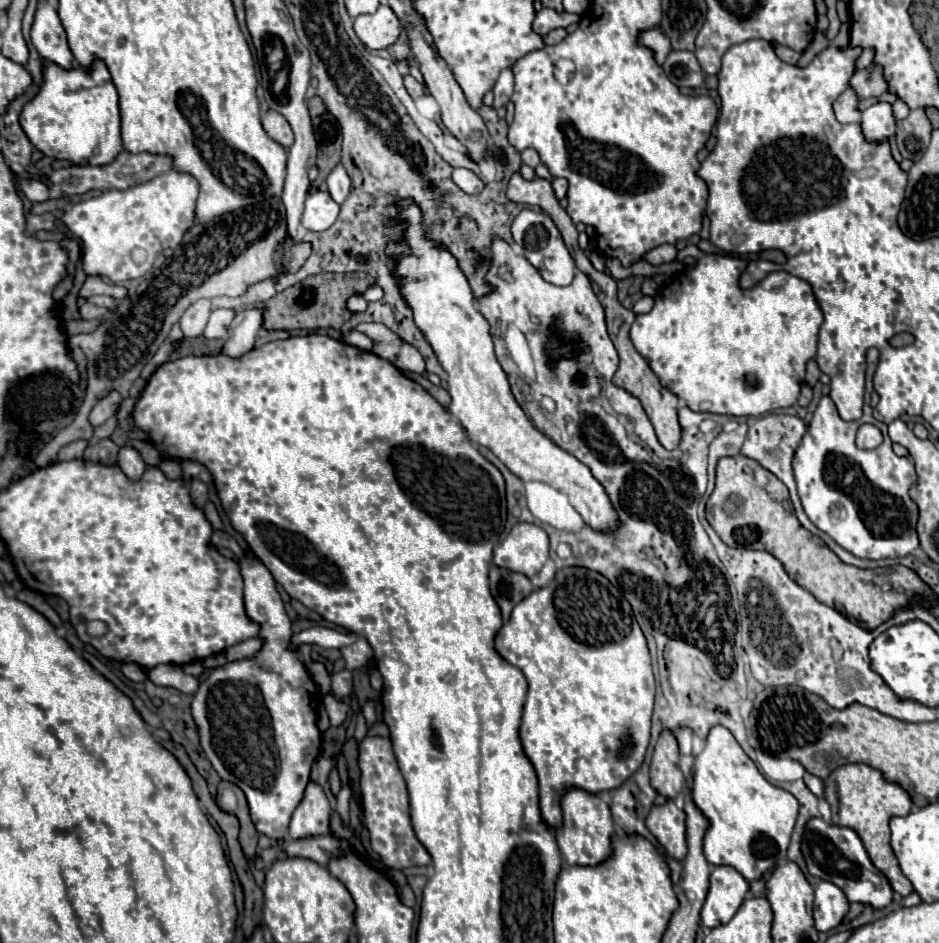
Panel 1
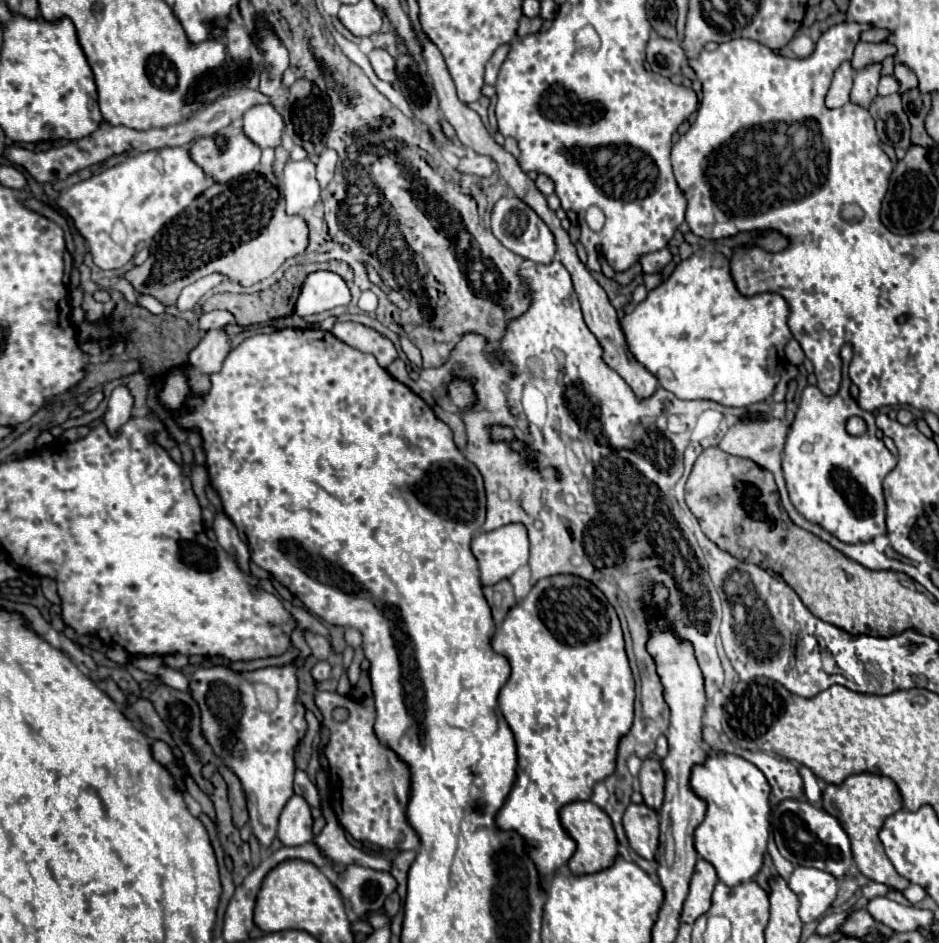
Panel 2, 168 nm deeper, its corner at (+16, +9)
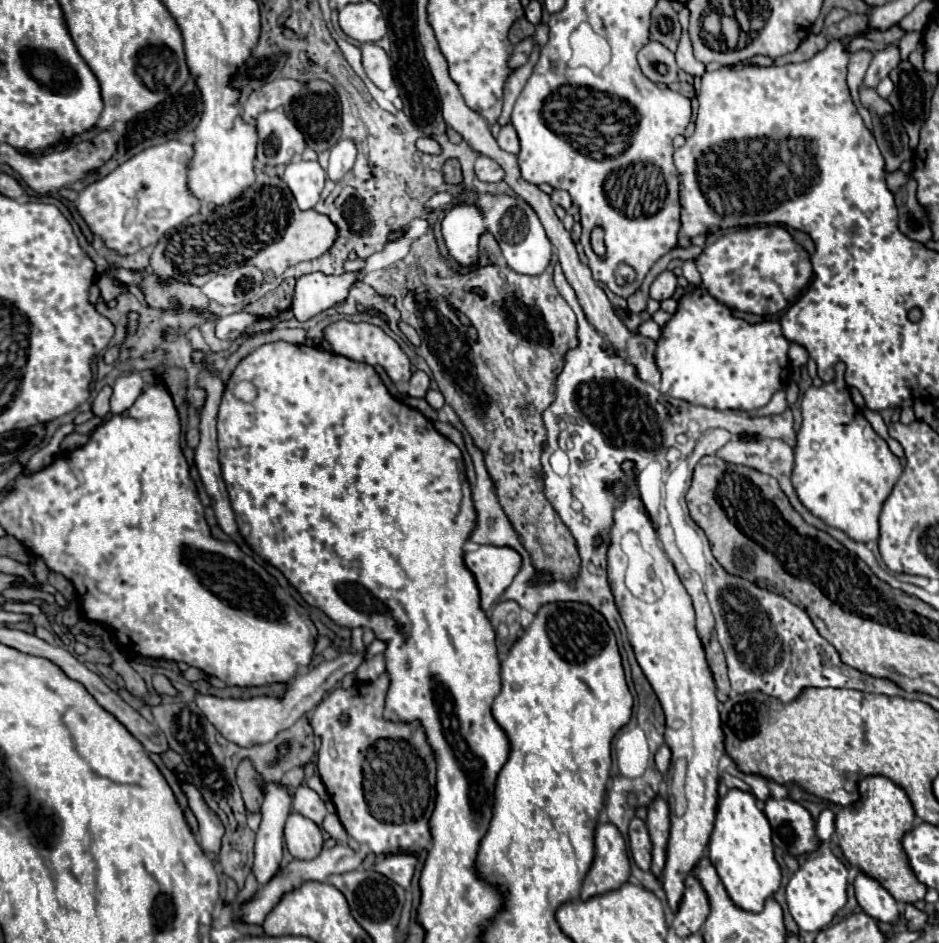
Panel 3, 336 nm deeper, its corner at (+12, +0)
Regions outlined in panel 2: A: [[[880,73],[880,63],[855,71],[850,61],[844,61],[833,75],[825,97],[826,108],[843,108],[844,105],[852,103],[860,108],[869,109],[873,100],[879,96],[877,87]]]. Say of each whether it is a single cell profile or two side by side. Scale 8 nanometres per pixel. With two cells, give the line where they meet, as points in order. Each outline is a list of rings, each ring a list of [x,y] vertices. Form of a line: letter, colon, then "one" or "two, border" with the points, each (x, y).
A: two, border (855, 71), (848, 95), (849, 102)

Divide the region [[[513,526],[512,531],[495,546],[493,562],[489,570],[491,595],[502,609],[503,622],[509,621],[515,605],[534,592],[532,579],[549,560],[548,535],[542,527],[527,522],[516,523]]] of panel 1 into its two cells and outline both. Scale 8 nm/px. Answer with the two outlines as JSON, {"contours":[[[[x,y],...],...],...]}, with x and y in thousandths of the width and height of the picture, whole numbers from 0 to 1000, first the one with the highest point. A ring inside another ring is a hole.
{"contours":[[[[556,554],[546,558],[545,563],[527,579],[524,598],[568,614],[585,594],[584,567],[577,559],[567,555]]],[[[526,598],[521,604],[521,621],[526,637],[535,646],[536,660],[541,660],[548,642],[570,626],[565,613]]]]}

